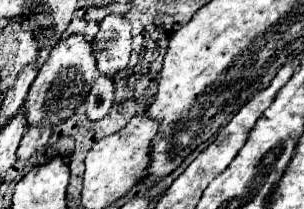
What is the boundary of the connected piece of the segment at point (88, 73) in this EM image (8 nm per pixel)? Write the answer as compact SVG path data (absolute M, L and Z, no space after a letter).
M70 34L52 48L48 60L42 64L34 84L30 86L28 98L24 102L28 124L38 126L54 126L66 118L70 118L76 108L86 100L92 82L96 76L96 58L92 54L90 42L80 34Z

